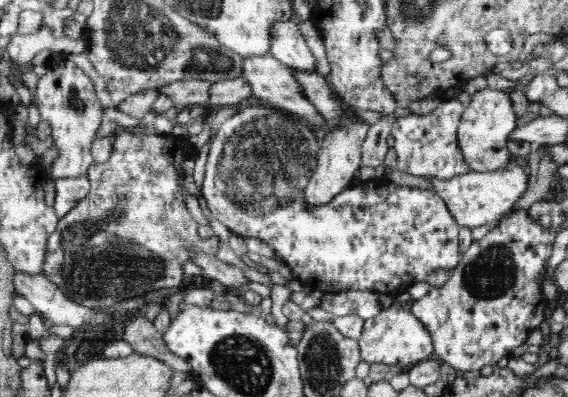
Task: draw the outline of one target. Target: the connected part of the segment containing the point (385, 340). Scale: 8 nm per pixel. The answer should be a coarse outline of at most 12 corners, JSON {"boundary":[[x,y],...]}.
{"boundary":[[394,300],[363,324],[361,360],[408,368],[434,357],[430,333]]}

